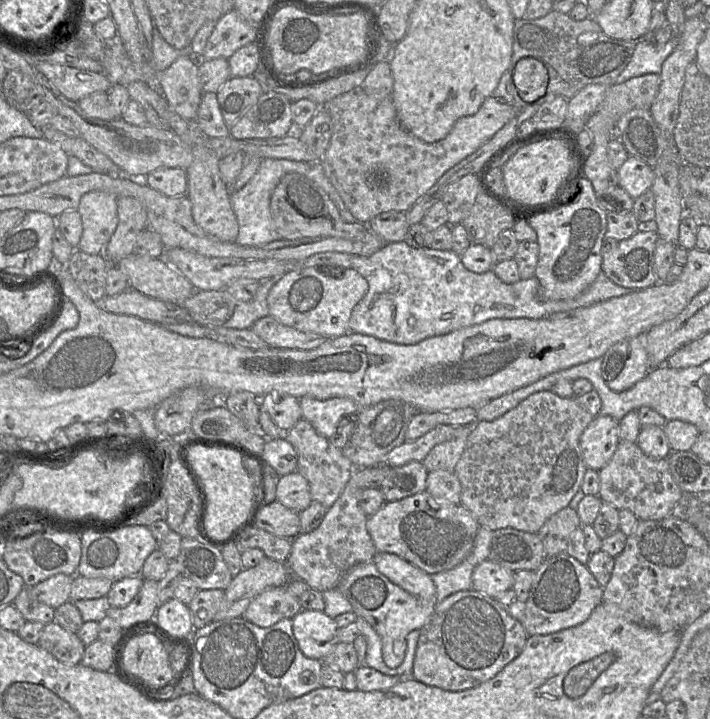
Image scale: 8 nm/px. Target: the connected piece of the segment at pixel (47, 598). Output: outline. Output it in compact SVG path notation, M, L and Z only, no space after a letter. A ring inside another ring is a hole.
M55 574L30 588L30 596L38 602L56 609L70 600L74 576Z

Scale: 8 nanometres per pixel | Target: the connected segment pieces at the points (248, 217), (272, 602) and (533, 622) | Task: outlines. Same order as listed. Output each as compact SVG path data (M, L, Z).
M277 158L262 159L256 174L247 182L247 184L240 190L231 192L230 194L231 207L239 225L238 236L235 241L237 244L242 246L260 247L281 239L276 232L272 221L270 199L281 178L290 172L298 172L323 188L337 206L343 221L347 223L355 223L357 221L346 207L336 188L326 176L323 166L319 161L294 161Z
M282 585L270 587L257 595L242 617L258 627L270 627L283 618L292 619L301 610L299 597Z
M566 551L546 557L537 570L525 601L522 625L529 636L546 635L577 626L586 621L592 611L603 602L603 587L587 565Z

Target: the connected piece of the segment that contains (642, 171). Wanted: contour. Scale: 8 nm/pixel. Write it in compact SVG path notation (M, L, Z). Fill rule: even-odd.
M628 156L617 169L618 185L633 199L651 189L654 181L654 171L651 166L635 156Z

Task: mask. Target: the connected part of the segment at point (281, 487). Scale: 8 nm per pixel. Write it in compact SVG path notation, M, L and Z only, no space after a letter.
M297 471L280 476L276 501L297 513L307 509L312 502L307 480Z

